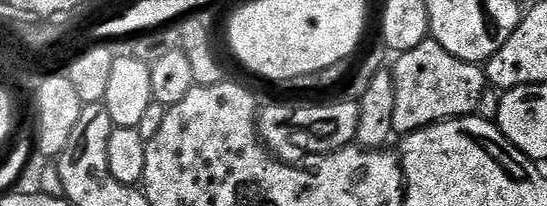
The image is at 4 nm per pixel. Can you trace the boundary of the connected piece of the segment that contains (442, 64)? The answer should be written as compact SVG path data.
M427 37L416 49L408 49L397 56L392 66L394 84L396 85L396 109L392 109L392 125L399 136L411 135L433 123L442 123L446 119L470 117L482 103L482 94L488 91L486 72L479 64L460 61L460 57L452 57L448 49L444 49L434 38Z

